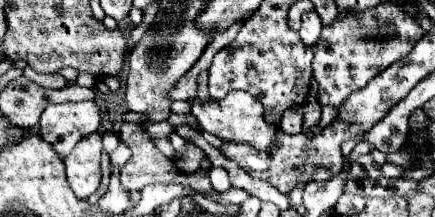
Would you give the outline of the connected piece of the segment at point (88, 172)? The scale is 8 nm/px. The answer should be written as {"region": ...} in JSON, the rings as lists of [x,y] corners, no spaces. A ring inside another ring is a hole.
{"region":[[[99,132],[77,142],[65,158],[67,182],[77,198],[87,200],[101,184],[102,137]]]}

